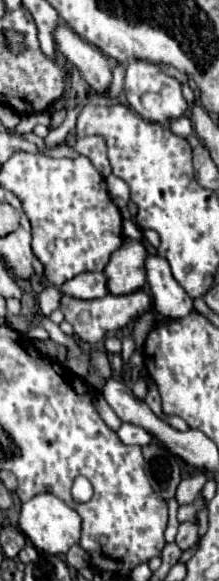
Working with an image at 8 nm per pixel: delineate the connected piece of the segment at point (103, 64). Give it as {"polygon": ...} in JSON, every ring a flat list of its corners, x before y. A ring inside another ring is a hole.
{"polygon":[[57,26,53,38,59,52,81,70,81,78,91,86,91,90,99,96,107,96,111,86,109,58,67,26]]}

